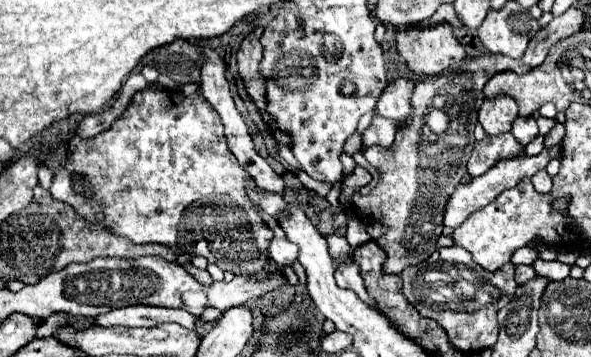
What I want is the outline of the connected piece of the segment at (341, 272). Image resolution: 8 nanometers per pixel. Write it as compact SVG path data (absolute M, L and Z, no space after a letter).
M348 263L348 265L340 265L336 269L336 283L338 287L342 289L350 289L354 291L366 305L370 305L372 309L376 309L376 301L372 301L364 289L364 279L360 277L360 269L354 265L354 263Z

